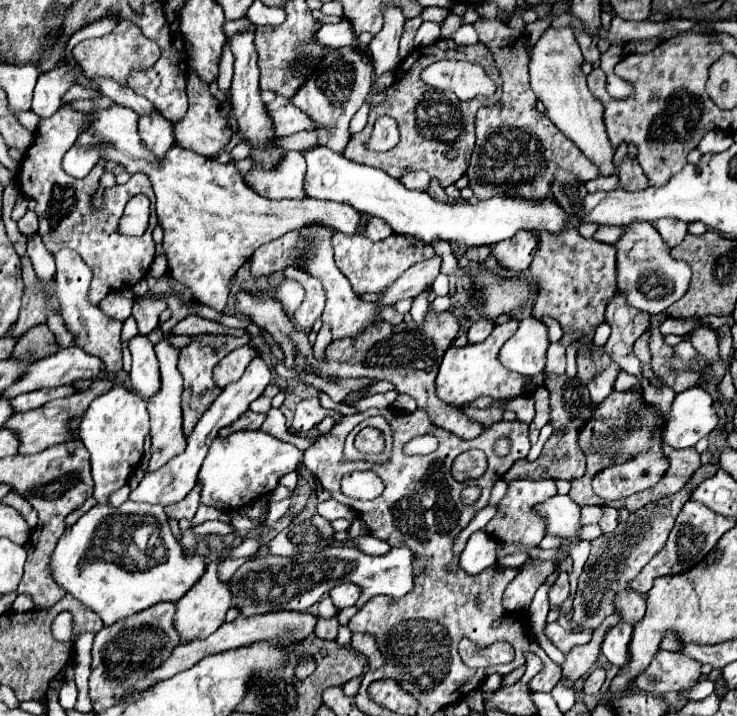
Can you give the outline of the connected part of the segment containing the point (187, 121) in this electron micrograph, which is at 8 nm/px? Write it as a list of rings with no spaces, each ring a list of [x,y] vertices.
[[[189,73],[187,95],[189,95],[189,111],[185,113],[183,119],[173,123],[175,125],[175,145],[195,151],[199,155],[211,157],[217,151],[221,151],[231,139],[231,129],[227,123],[229,105],[215,101],[215,97],[209,93],[209,85],[203,83],[195,73]]]

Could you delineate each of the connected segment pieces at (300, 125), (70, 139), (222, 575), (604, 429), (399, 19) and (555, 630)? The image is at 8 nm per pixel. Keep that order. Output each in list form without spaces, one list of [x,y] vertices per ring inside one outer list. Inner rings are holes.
[[[275,97],[267,103],[267,111],[271,113],[271,119],[275,119],[275,135],[279,137],[289,137],[313,127],[313,121],[285,97]]]
[[[61,109],[51,119],[41,119],[35,133],[35,143],[25,153],[25,159],[21,161],[17,181],[23,195],[37,201],[37,207],[35,207],[35,213],[39,219],[37,233],[41,235],[47,249],[55,253],[61,247],[71,247],[91,267],[93,281],[91,281],[87,299],[91,299],[91,303],[99,303],[109,291],[133,287],[139,279],[143,279],[143,275],[147,275],[147,269],[155,257],[155,243],[151,233],[158,219],[155,210],[156,198],[149,179],[143,173],[136,173],[127,183],[107,189],[105,211],[91,209],[91,197],[95,195],[97,181],[103,175],[101,163],[95,165],[95,171],[91,171],[83,179],[73,179],[65,175],[65,171],[61,169],[61,159],[67,153],[67,149],[77,141],[79,129],[83,125],[87,125],[87,115],[71,109]],[[139,193],[147,195],[150,199],[148,228],[141,237],[119,235],[117,223],[123,215],[125,203]]]
[[[243,557],[243,559],[223,559],[223,563],[219,565],[219,579],[229,581],[231,575],[233,575],[243,563],[247,563],[247,561],[249,561],[247,557]]]
[[[613,391],[609,397],[605,397],[603,403],[599,403],[595,407],[595,415],[593,415],[591,423],[587,423],[583,427],[583,431],[579,433],[579,447],[587,455],[587,469],[585,469],[583,479],[577,479],[571,483],[569,497],[581,507],[603,505],[603,499],[599,499],[591,489],[591,479],[595,477],[597,471],[603,471],[611,461],[623,463],[625,459],[633,459],[641,451],[647,451],[649,443],[651,443],[651,431],[655,427],[655,421],[657,421],[657,417],[651,409],[645,407],[645,399],[641,399],[637,393],[633,395],[633,391],[627,391],[627,393]]]
[[[389,3],[383,7],[383,29],[373,35],[369,43],[369,51],[373,55],[375,75],[381,75],[399,65],[399,39],[403,35],[403,11],[399,5]]]
[[[551,623],[551,625],[547,625],[547,629],[545,629],[545,633],[547,633],[547,637],[555,643],[555,647],[557,649],[561,649],[563,653],[567,653],[571,647],[575,647],[575,645],[585,645],[585,643],[589,643],[591,641],[591,635],[593,635],[593,631],[567,631],[567,629],[563,629],[559,623]]]

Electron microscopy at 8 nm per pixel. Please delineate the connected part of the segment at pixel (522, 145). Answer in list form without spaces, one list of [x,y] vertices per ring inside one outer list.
[[[479,19],[473,23],[483,45],[497,57],[503,95],[493,107],[483,107],[477,113],[477,143],[469,161],[467,177],[479,201],[495,195],[519,195],[525,199],[551,197],[551,179],[555,169],[571,169],[573,173],[585,173],[585,181],[595,179],[599,169],[571,143],[545,113],[535,109],[535,93],[529,87],[529,55],[525,31],[515,31],[503,25],[501,19]]]

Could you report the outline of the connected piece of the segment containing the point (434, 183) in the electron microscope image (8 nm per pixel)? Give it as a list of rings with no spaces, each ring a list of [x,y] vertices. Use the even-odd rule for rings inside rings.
[[[432,178],[430,181],[430,186],[428,188],[428,194],[435,200],[439,200],[445,203],[454,203],[455,199],[446,195],[444,189],[440,186],[436,178]]]

